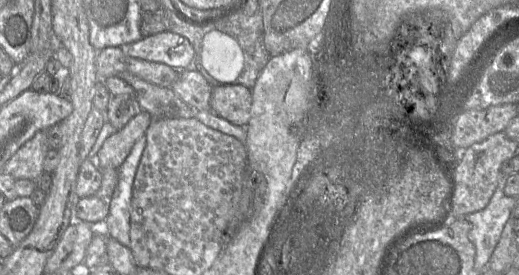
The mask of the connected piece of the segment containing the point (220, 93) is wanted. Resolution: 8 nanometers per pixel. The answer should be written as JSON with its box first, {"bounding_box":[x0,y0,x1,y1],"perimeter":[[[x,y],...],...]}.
{"bounding_box":[210,84,251,127],"perimeter":[[[239,84],[214,86],[210,109],[234,125],[245,127],[250,120],[251,89]]]}

